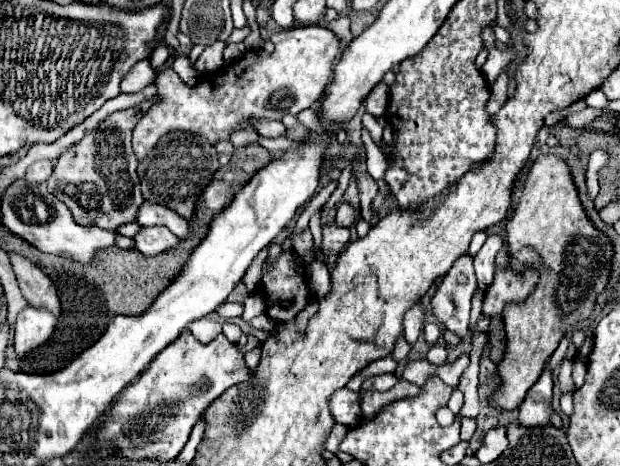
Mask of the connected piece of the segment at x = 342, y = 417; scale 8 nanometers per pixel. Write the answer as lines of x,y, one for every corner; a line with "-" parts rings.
340,388
340,390
336,390
336,394
332,394
330,410
332,410
332,418
336,423
352,427
362,421
360,419
362,418
362,410
360,410
358,394
348,390
348,388

